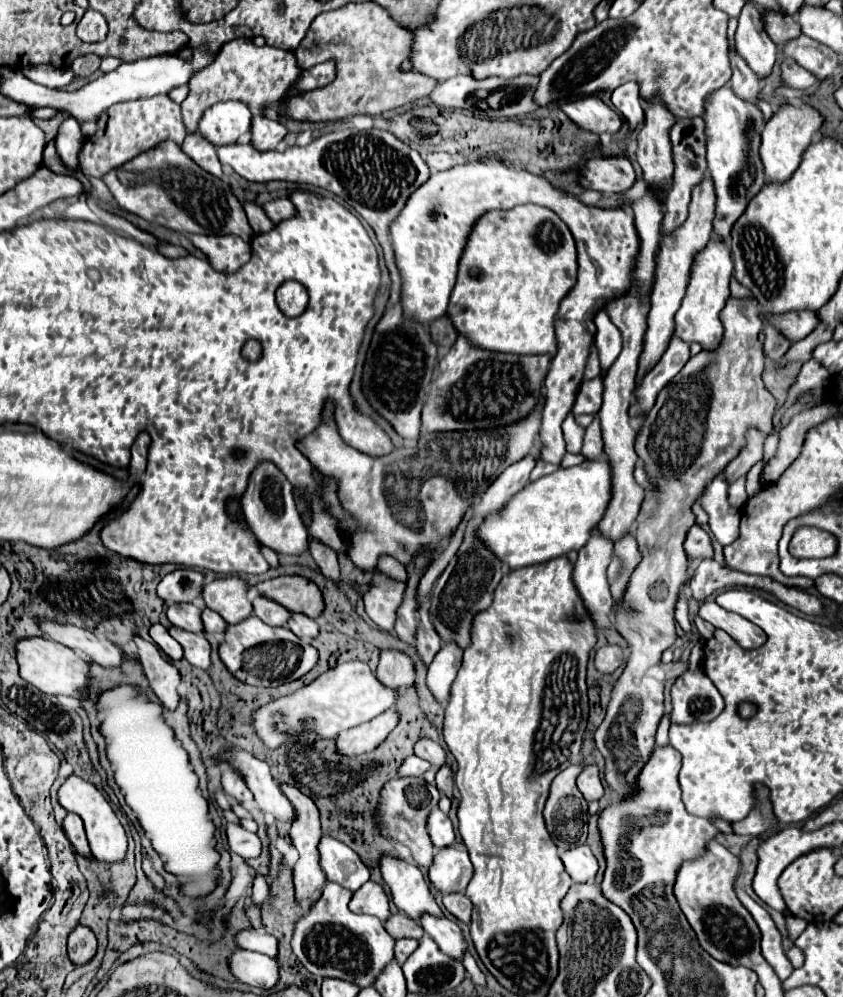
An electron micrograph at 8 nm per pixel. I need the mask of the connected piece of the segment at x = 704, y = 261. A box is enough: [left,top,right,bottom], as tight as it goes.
[675,236,733,350]

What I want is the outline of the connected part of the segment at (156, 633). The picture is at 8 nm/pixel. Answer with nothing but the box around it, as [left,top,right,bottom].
[149,624,183,660]

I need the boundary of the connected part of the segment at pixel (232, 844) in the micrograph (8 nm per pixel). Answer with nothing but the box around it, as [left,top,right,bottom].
[227,824,261,860]

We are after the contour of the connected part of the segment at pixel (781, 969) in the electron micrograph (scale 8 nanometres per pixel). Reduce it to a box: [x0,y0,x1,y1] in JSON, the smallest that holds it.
[735,884,793,980]

